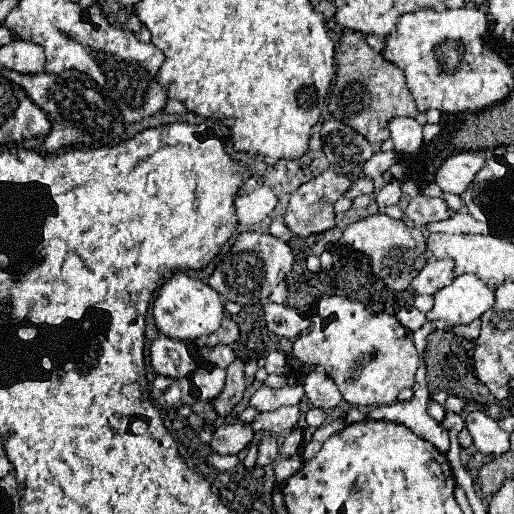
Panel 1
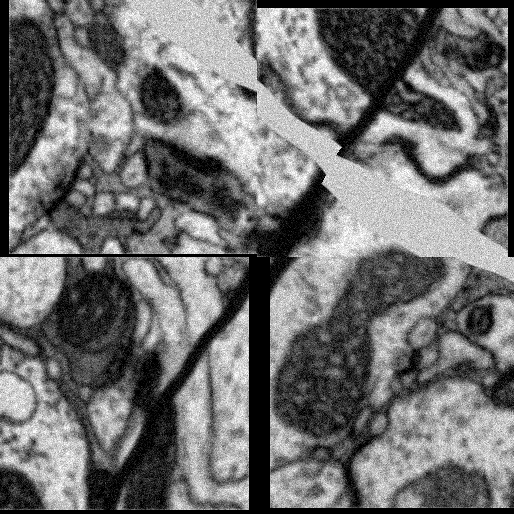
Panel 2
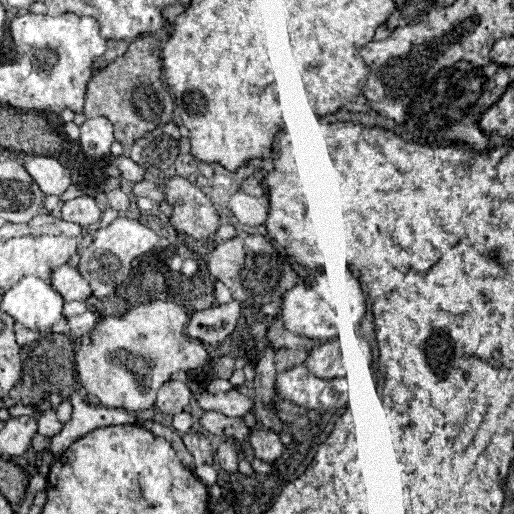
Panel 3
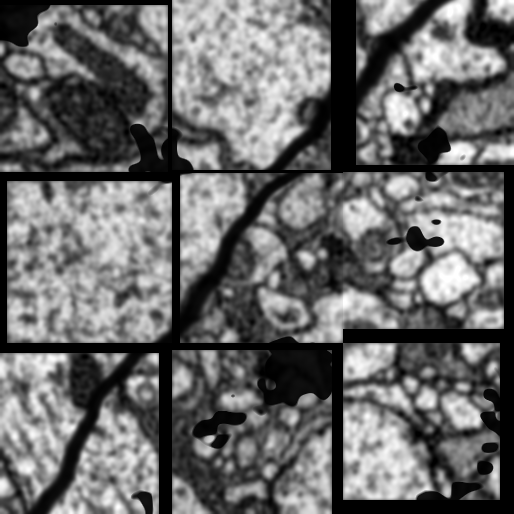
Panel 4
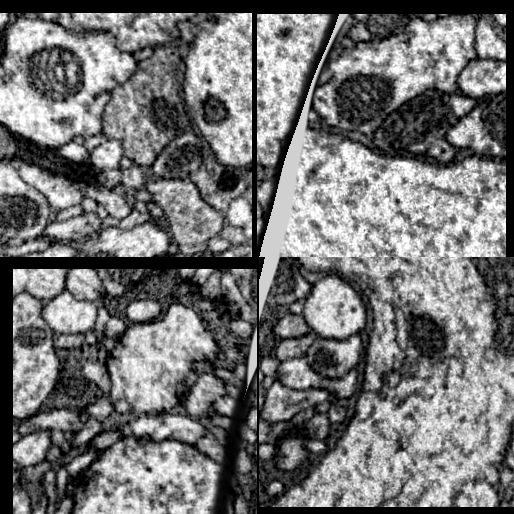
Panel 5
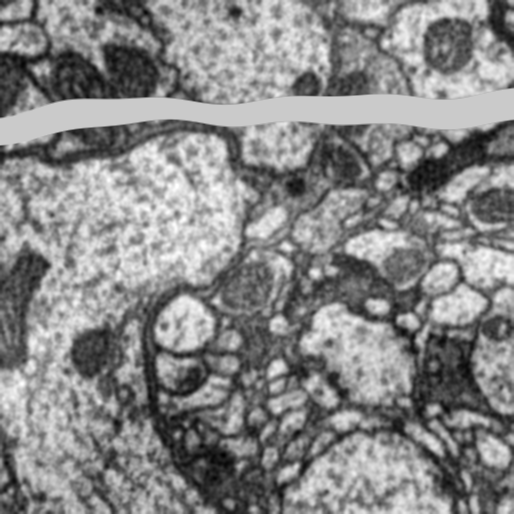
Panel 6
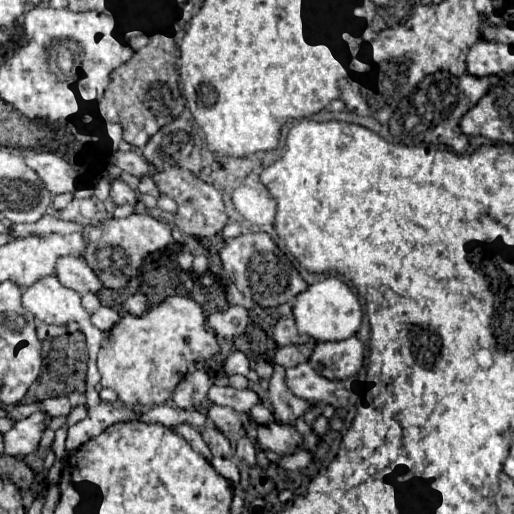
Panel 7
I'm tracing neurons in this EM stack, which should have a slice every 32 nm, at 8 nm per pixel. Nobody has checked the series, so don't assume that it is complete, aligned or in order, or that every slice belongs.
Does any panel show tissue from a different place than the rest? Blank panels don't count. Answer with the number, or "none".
2

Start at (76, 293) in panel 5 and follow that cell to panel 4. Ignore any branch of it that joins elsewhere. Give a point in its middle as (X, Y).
(410, 260)

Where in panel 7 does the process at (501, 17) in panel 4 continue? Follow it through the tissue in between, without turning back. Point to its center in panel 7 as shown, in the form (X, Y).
(0, 9)

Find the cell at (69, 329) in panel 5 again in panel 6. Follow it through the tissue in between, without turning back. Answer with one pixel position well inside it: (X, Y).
(463, 307)

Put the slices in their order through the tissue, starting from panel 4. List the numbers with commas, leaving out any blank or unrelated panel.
4, 3, 1, 7, 6, 5

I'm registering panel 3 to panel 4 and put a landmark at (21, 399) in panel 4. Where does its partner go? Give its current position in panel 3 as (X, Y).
(503, 377)

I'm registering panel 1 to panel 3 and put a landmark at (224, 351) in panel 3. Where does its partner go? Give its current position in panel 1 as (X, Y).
(275, 347)

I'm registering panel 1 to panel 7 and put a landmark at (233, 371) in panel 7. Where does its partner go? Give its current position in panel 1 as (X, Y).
(280, 371)

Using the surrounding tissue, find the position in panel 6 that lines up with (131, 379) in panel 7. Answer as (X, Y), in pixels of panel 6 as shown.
(382, 382)

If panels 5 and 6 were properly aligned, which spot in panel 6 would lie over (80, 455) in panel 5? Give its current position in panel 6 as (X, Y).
(447, 457)

